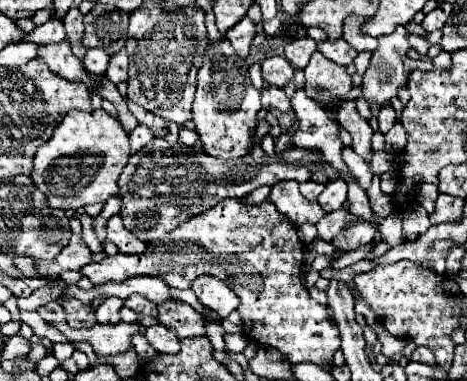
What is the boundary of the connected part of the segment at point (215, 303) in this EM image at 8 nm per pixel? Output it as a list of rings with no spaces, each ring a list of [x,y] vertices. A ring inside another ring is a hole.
[[[202,275],[202,277],[194,279],[192,291],[196,293],[196,297],[200,299],[202,305],[218,311],[218,315],[222,315],[222,317],[230,315],[240,305],[240,299],[236,297],[236,293],[224,281],[216,279],[212,275]]]

